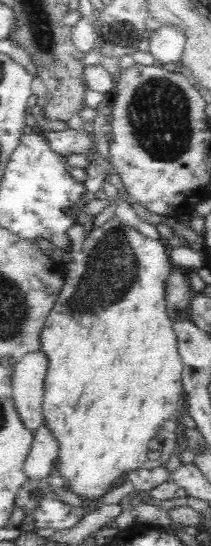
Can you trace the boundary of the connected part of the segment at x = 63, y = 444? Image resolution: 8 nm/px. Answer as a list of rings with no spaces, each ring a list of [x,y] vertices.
[[[110,219],[101,227],[92,229],[85,237],[81,250],[72,254],[71,262],[67,264],[67,275],[69,279],[64,279],[61,293],[57,295],[39,340],[41,343],[41,353],[47,358],[46,375],[44,381],[44,401],[42,404],[42,416],[44,426],[50,431],[50,435],[57,442],[58,453],[54,462],[56,475],[62,479],[64,488],[73,493],[77,499],[81,499],[83,505],[81,518],[97,513],[103,507],[103,497],[113,493],[115,489],[125,483],[125,477],[133,471],[140,469],[152,470],[158,466],[165,465],[174,452],[177,440],[177,420],[180,416],[180,398],[184,393],[182,389],[181,370],[183,365],[179,358],[179,352],[175,348],[175,335],[171,330],[171,319],[167,314],[164,300],[163,280],[166,273],[171,269],[168,262],[164,242],[144,236],[139,231],[126,227],[117,219]]]

